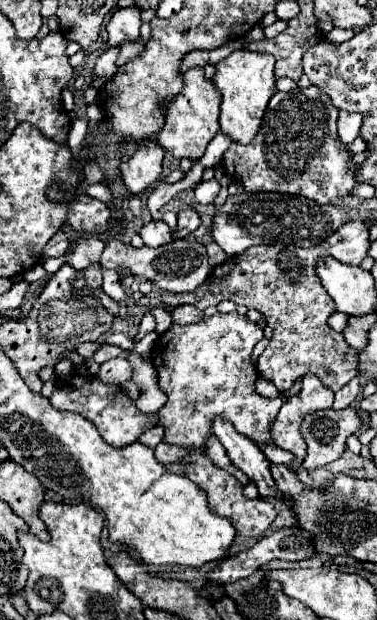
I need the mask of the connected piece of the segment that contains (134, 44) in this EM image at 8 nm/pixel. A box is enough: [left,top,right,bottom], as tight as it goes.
[117,37,145,65]

